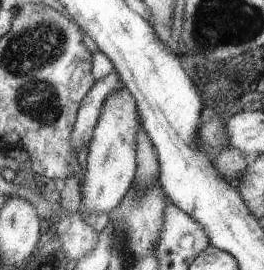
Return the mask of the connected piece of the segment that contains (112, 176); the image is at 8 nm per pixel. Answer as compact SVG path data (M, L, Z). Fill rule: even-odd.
M126 89L114 90L103 103L98 121L88 144L88 161L81 183L81 207L96 213L107 213L114 209L126 190L135 181L137 172L137 133L139 113L133 95Z

